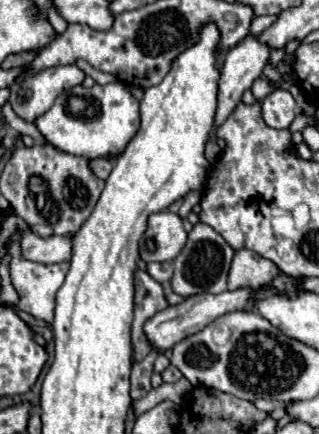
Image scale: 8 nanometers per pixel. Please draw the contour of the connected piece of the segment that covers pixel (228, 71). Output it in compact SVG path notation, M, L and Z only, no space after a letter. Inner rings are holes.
M248 35L240 45L232 47L220 71L218 81L218 107L214 115L214 127L220 127L228 115L238 107L246 89L262 75L262 69L268 63L270 49L256 41L254 35Z

